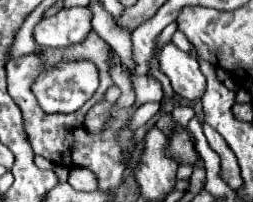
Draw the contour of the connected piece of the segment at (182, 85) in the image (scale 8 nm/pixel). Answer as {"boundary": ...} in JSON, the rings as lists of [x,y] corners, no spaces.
{"boundary":[[[167,42],[159,50],[157,60],[161,72],[169,78],[175,94],[183,96],[189,102],[203,96],[205,76],[199,70],[199,62],[191,54],[179,50],[173,42]]]}

